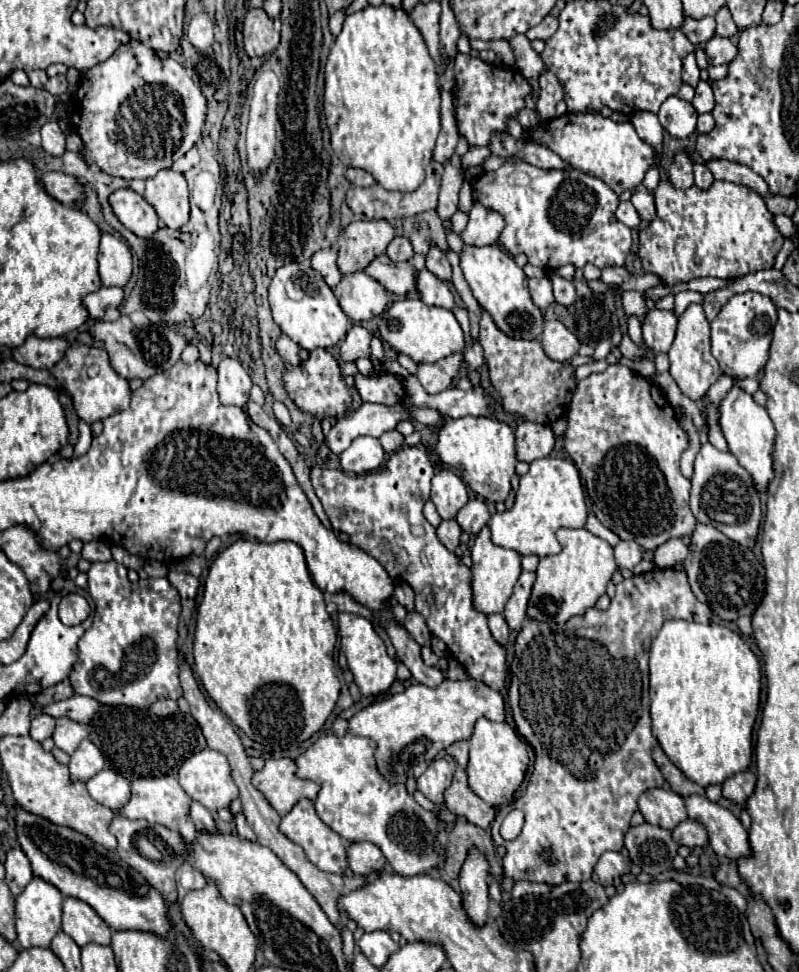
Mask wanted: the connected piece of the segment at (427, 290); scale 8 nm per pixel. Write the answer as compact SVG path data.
M428 269L416 271L416 291L420 293L420 299L426 305L438 305L438 307L446 307L446 309L454 309L454 297L450 293L450 287L446 281L438 279L434 273L430 273Z

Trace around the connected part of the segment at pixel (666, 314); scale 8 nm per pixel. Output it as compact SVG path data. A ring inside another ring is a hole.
M648 311L642 323L642 347L658 353L668 353L676 333L676 315L670 311Z

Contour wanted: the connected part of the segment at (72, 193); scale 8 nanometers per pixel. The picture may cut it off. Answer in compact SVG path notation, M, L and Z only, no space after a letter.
M66 173L40 175L40 185L62 205L76 205L82 199L82 185L76 185L76 177Z

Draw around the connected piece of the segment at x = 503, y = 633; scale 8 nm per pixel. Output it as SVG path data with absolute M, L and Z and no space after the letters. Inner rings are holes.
M490 615L488 617L488 625L490 625L490 631L492 631L492 637L500 645L506 645L508 643L508 637L510 637L510 629L508 629L504 617L502 615Z

